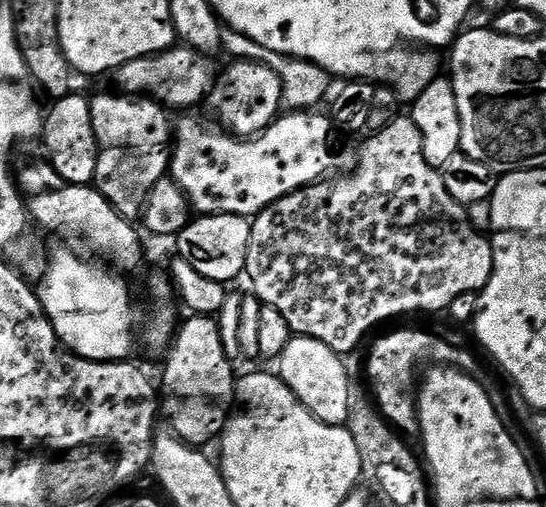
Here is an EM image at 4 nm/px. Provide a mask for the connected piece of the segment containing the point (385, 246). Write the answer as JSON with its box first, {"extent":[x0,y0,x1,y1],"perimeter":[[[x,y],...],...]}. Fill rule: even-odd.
{"extent":[245,115,493,355],"perimeter":[[[401,115],[393,123],[389,123],[389,127],[385,127],[379,133],[371,133],[368,138],[359,157],[357,153],[357,164],[353,171],[336,176],[334,179],[316,181],[314,185],[306,185],[303,189],[285,195],[276,205],[265,207],[265,211],[258,213],[251,221],[249,235],[245,277],[251,280],[250,292],[264,305],[277,307],[277,311],[285,315],[285,323],[289,323],[292,334],[317,339],[325,343],[325,347],[340,355],[358,350],[362,346],[363,336],[382,321],[391,321],[394,317],[405,316],[406,313],[439,313],[442,309],[443,312],[450,310],[457,295],[482,291],[489,283],[493,271],[490,240],[475,230],[473,223],[469,223],[464,205],[457,203],[457,199],[449,195],[442,172],[425,163],[425,151],[421,147],[421,131],[417,131],[417,123],[414,119],[409,115]]]}

